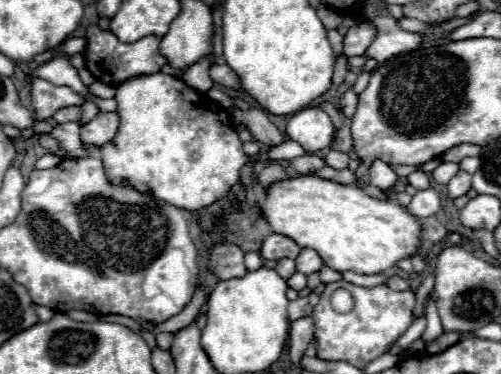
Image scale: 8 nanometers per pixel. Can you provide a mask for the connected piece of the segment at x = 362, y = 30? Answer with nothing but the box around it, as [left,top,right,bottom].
[343,20,377,58]

